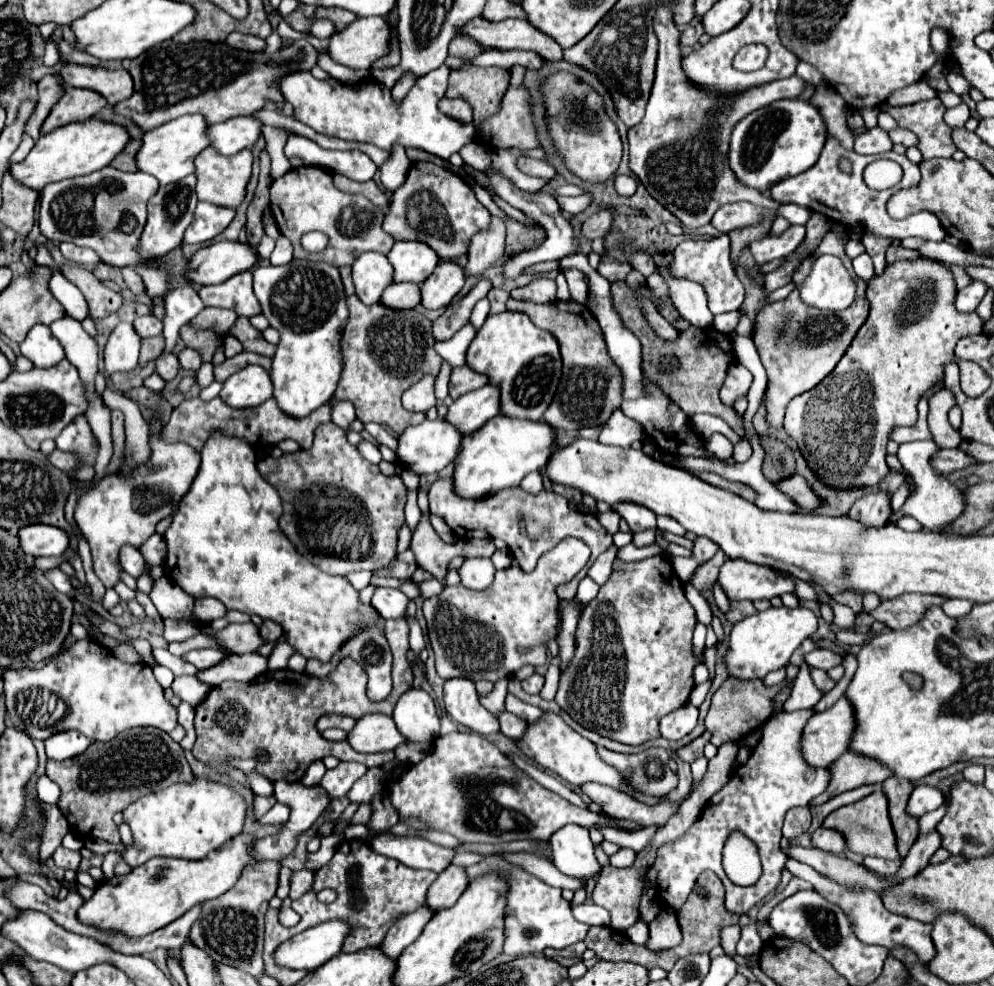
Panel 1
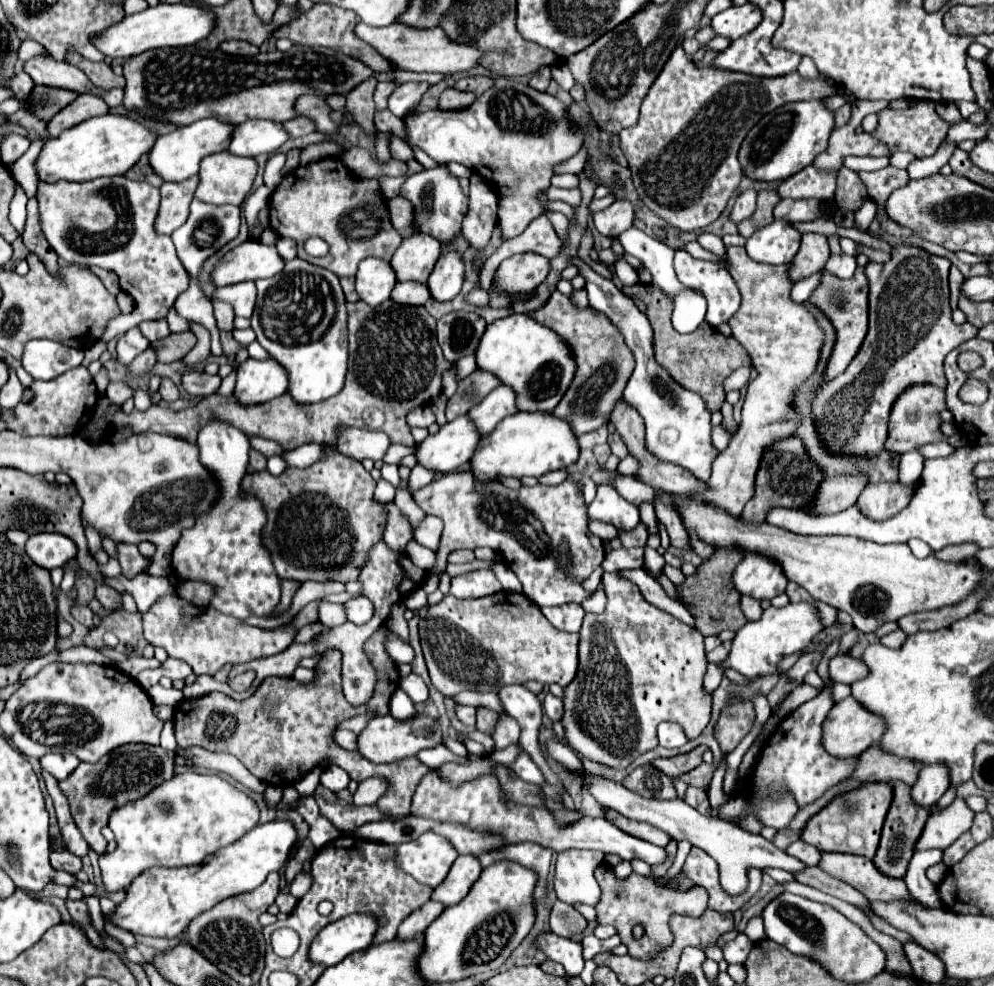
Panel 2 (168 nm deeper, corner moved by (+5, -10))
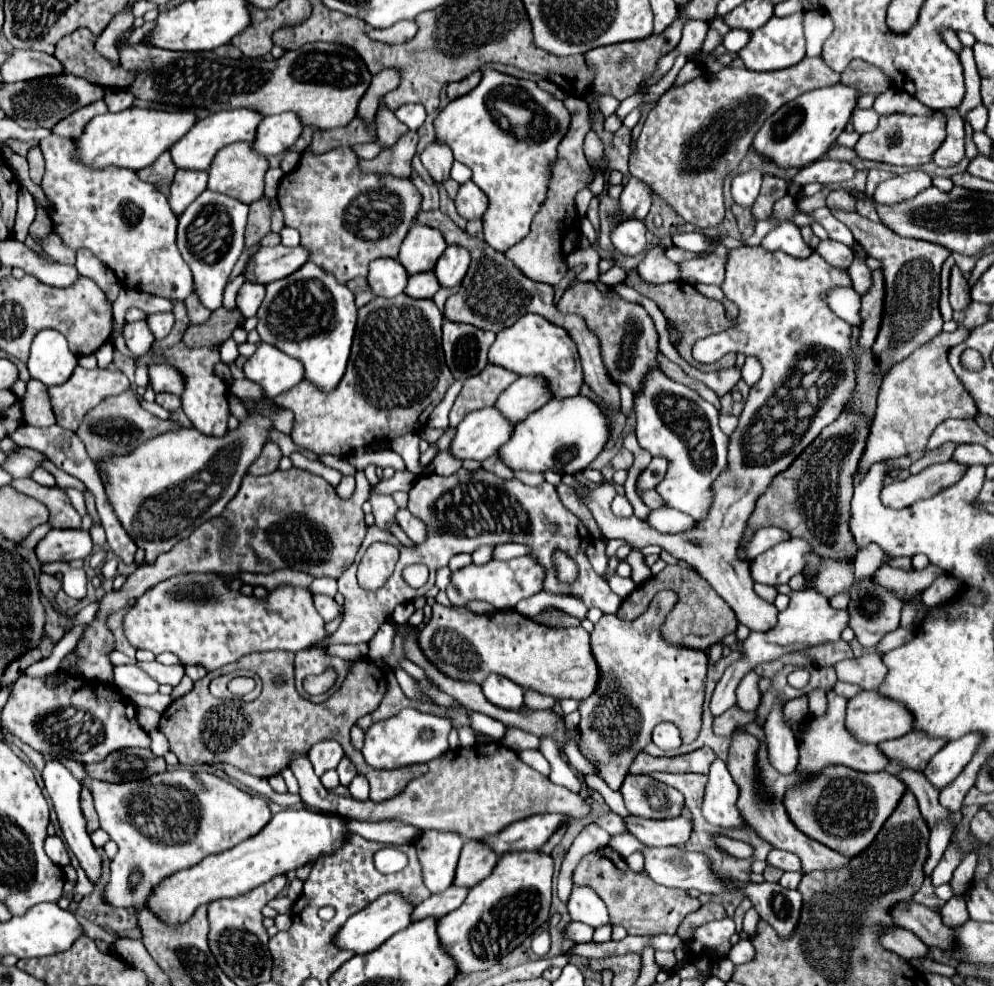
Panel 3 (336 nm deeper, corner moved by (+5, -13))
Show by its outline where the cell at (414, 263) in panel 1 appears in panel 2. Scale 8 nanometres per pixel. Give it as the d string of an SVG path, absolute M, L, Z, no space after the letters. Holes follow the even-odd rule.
M414 232L402 240L394 252L390 264L396 270L398 282L416 280L426 282L438 256L442 254L442 244L422 232Z

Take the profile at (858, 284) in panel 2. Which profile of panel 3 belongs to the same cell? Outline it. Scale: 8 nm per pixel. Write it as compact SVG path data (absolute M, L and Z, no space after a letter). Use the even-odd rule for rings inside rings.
M872 271L872 285L862 295L862 307L860 307L860 335L858 335L858 347L870 349L874 343L874 337L878 335L878 325L882 319L882 271Z

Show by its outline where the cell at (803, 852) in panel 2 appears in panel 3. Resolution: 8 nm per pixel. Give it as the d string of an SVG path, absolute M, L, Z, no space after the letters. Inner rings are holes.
M772 849L768 855L768 863L774 867L780 867L784 871L802 871L800 859L794 853L782 851L782 849Z

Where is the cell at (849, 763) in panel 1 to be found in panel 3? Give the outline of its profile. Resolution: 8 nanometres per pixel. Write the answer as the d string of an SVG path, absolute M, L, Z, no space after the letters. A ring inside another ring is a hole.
M906 733L904 737L884 741L878 745L882 753L888 757L888 765L884 771L898 775L902 769L912 769L912 771L924 771L928 765L928 755L934 757L946 741L938 741L932 737L926 737L924 733Z

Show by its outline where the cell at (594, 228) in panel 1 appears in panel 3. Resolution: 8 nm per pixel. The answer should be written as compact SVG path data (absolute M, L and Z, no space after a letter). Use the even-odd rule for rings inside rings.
M630 177L630 181L626 183L622 195L620 195L620 209L618 213L624 215L626 219L644 219L650 211L650 203L652 203L652 193L650 189L646 189L646 185L642 185L642 181Z

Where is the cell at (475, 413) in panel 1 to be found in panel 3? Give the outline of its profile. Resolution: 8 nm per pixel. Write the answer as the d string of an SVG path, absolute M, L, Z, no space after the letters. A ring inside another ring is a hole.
M518 377L508 389L500 393L494 407L514 425L546 405L550 399L550 389L542 385L540 377Z

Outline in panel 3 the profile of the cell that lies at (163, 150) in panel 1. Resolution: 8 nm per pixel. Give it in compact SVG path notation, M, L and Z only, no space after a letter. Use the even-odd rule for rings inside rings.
M234 109L234 111L222 111L212 113L206 119L198 121L182 139L178 139L170 149L172 163L178 169L194 169L194 171L208 171L212 157L226 145L238 143L238 141L252 141L254 129L258 127L258 121L262 119L260 113L252 113L250 109Z

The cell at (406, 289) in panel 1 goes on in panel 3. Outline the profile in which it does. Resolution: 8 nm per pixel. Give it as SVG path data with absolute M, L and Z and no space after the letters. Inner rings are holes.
M418 273L414 277L408 279L408 285L404 289L404 293L412 299L432 299L434 293L440 289L434 273Z

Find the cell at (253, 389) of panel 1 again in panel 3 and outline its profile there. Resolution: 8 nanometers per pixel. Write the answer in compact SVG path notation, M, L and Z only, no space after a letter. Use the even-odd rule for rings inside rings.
M260 343L258 351L244 363L244 375L262 387L266 399L292 389L304 379L302 363L286 357L280 349L266 343Z

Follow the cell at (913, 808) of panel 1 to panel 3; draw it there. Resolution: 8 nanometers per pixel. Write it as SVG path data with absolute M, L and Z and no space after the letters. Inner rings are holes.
M962 737L962 741L950 741L946 743L928 763L924 769L926 779L942 791L948 787L958 773L964 769L964 765L970 761L974 745L978 745L978 737Z

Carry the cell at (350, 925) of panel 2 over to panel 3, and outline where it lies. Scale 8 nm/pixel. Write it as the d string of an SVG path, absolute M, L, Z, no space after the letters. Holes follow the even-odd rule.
M386 893L382 897L378 897L376 901L372 901L368 907L364 907L362 911L358 911L356 915L352 915L342 929L336 933L334 937L334 945L342 951L354 951L354 953L370 953L376 947L380 947L386 939L390 939L394 933L406 929L410 925L410 913L412 907L408 901L404 901L400 895L396 893Z

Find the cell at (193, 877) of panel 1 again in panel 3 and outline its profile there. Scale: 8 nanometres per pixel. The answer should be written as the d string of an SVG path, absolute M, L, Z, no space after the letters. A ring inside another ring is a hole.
M284 809L276 813L270 823L250 839L238 843L228 851L206 857L192 869L184 869L162 879L152 889L146 907L168 927L178 927L186 923L200 905L246 895L272 877L294 871L306 861L314 861L322 853L336 849L344 835L344 819L338 815L316 815L308 809Z

